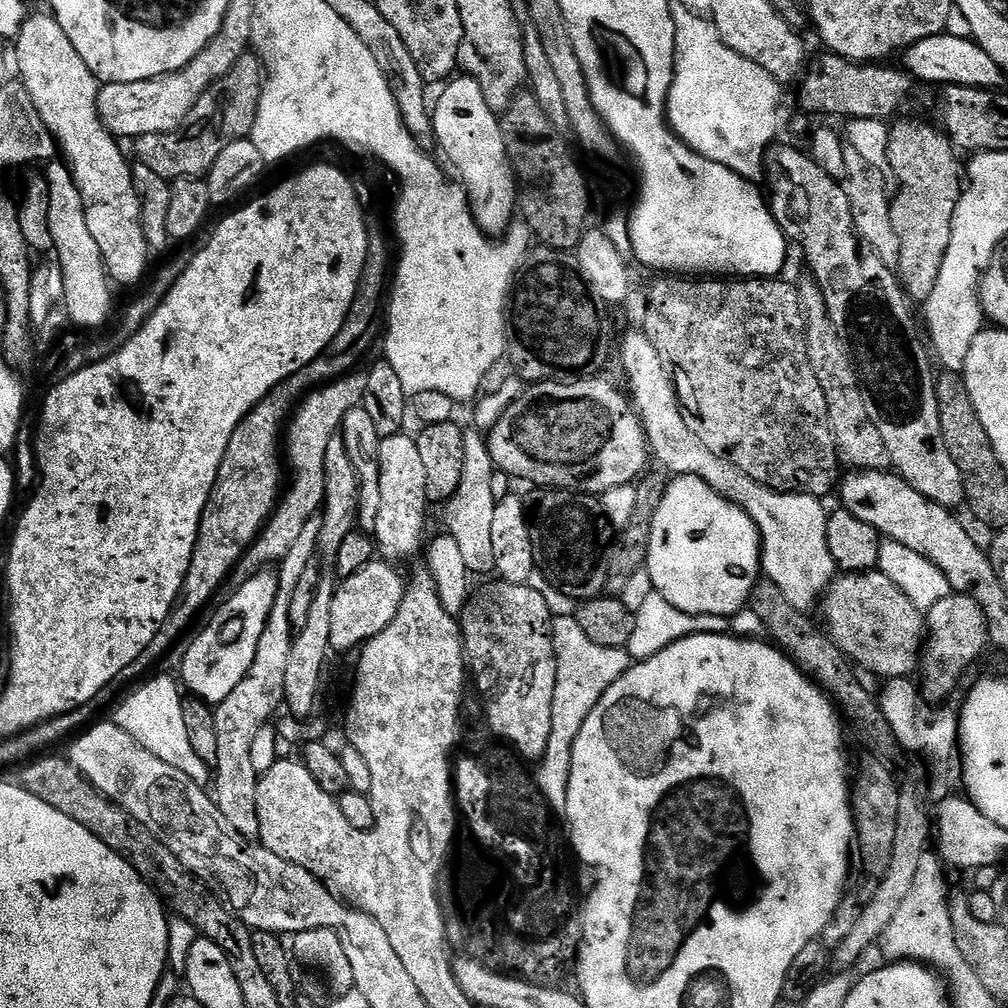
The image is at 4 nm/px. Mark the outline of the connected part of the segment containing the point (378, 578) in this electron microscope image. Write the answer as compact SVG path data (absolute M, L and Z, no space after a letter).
M377 558L339 581L334 594L334 606L330 606L328 642L333 653L359 649L370 638L382 634L390 622L394 622L394 614L398 614L398 606L402 606L406 587L405 577L400 577L396 568L399 567L395 563Z

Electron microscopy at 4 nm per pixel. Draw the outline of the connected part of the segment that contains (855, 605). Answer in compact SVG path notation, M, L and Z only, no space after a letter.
M884 572L837 575L822 597L822 608L823 604L823 627L857 669L865 668L885 682L911 677L921 667L922 649L926 644L925 613L915 608Z

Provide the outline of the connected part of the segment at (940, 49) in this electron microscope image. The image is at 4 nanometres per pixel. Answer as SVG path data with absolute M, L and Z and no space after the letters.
M941 34L922 38L922 42L910 45L903 53L903 71L912 77L913 81L924 84L940 84L939 86L966 86L967 88L991 88L999 89L1003 80L1006 80L1006 73L978 46L976 41L963 36L949 36Z

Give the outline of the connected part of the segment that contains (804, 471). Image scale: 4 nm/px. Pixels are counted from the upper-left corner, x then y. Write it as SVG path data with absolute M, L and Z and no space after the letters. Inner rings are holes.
M668 274L652 288L648 296L648 313L644 316L642 330L654 342L654 350L667 364L672 373L672 384L676 388L676 396L680 400L682 418L686 418L686 426L698 434L713 454L718 454L726 462L733 464L742 474L754 478L754 482L765 484L776 492L796 492L800 496L828 498L833 495L838 484L836 471L842 468L842 461L836 450L836 439L830 426L830 414L826 406L826 394L822 394L822 386L818 382L818 374L814 374L814 366L810 366L808 342L804 329L804 311L800 305L800 293L797 285L787 284L784 278L711 278L712 280L696 280L700 278L681 278L676 274Z

